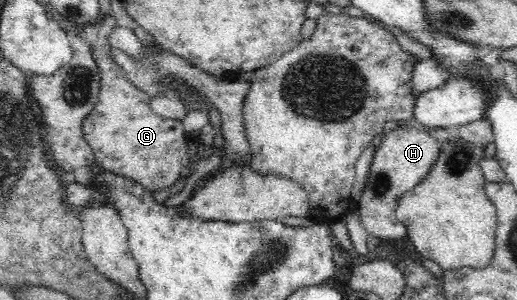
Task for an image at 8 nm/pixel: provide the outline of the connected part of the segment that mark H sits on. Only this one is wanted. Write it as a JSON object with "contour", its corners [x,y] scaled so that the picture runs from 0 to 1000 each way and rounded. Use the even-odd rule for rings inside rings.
{"contour":[[[807,417],[774,420],[741,450],[710,580],[706,627],[691,670],[700,750],[714,780],[758,817],[789,787],[785,753],[768,727],[768,677],[778,647],[795,637],[830,583],[855,487],[855,477]]]}

